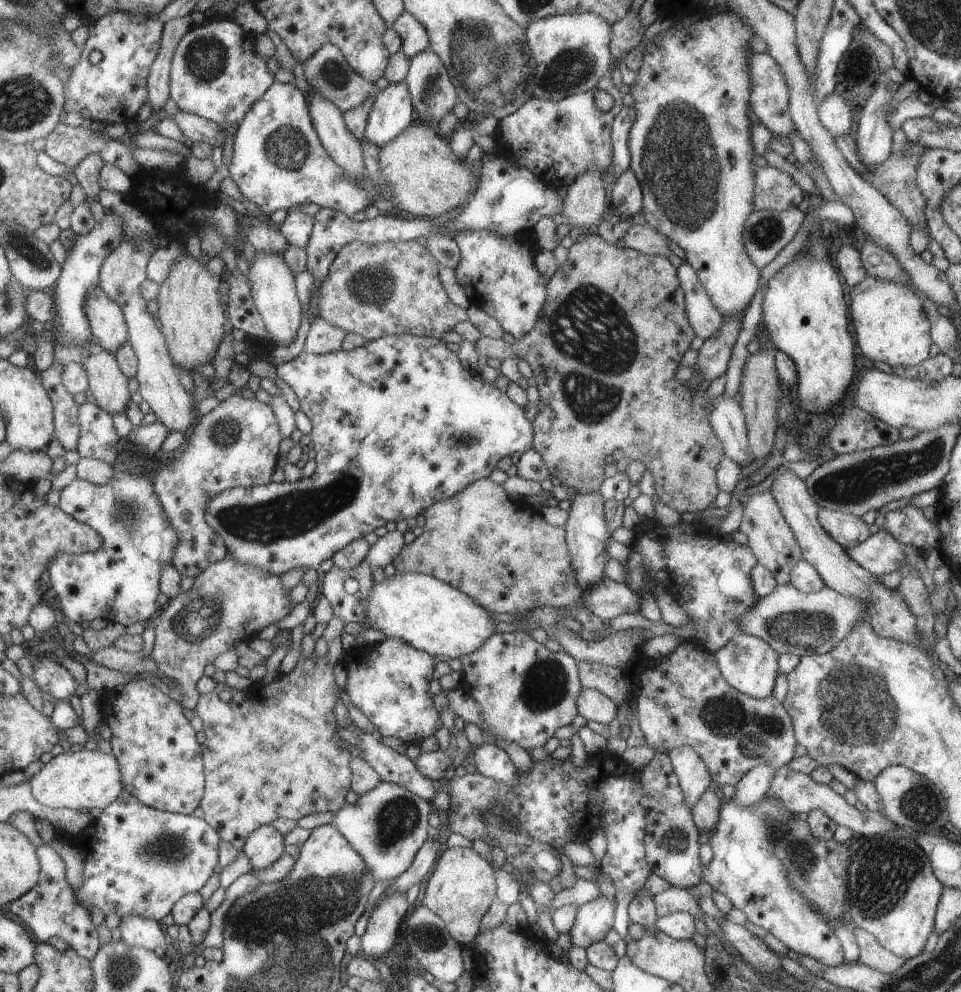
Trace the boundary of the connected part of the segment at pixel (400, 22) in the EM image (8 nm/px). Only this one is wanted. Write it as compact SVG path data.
M404 10L394 23L392 28L400 34L402 44L402 54L412 59L416 54L429 50L429 37L426 28L416 16L412 16L408 10Z

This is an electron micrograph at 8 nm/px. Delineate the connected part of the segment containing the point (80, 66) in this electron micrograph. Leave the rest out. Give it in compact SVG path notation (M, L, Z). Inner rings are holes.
M122 11L106 14L89 24L90 37L81 46L80 62L72 68L69 80L63 83L64 112L88 110L92 114L91 119L106 126L127 125L136 120L140 106L149 100L147 81L150 66L161 48L164 24L158 18ZM92 50L102 54L98 64L90 62Z

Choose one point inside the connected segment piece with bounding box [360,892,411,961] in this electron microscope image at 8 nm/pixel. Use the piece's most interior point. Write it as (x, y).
(383, 926)

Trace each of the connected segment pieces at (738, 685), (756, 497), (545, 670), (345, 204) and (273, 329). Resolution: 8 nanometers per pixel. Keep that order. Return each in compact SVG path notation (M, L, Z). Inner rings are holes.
M736 634L736 637L732 638L724 648L716 650L714 656L722 672L722 677L735 690L756 699L766 699L773 694L779 670L779 654L760 638L750 634Z
M759 492L750 496L743 506L742 524L739 530L748 538L748 546L757 563L772 572L777 584L789 584L792 568L803 558L802 550L770 492Z
M526 631L493 634L478 650L461 660L472 698L480 704L488 734L494 734L502 742L516 742L516 746L531 752L534 747L543 747L559 728L570 725L578 714L577 698L583 687L577 661L563 651L550 652L545 644L536 642Z
M275 81L264 92L264 96L256 100L246 112L234 137L234 156L229 169L230 176L242 195L256 204L265 217L277 210L288 211L298 205L310 203L317 204L320 208L332 208L352 217L373 205L376 198L381 198L380 188L370 180L369 175L364 180L348 178L348 174L344 174L344 170L330 159L312 123L308 102L293 82L281 84Z
M260 252L255 258L256 260L250 264L250 272L247 276L254 305L273 344L290 346L297 338L302 320L302 304L298 300L295 276L292 270L288 270L286 260L280 254Z

